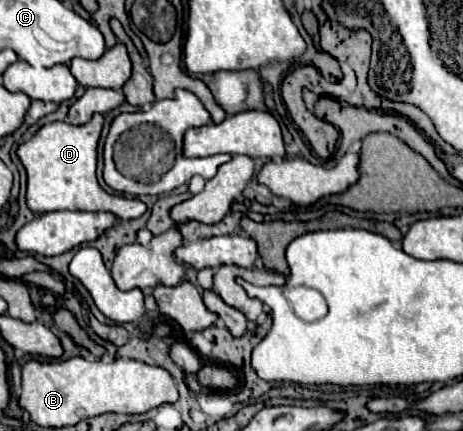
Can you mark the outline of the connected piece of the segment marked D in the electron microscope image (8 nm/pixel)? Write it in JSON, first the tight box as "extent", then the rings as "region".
{"extent":[17,113,147,219],"region":[[[99,113],[93,115],[93,119],[89,123],[79,125],[79,127],[55,121],[55,123],[43,125],[27,143],[23,143],[17,149],[17,155],[27,169],[27,205],[33,213],[49,213],[63,211],[63,209],[87,212],[105,211],[113,213],[117,219],[137,219],[147,211],[147,205],[143,201],[139,201],[137,197],[129,199],[123,195],[109,195],[97,183],[95,169],[97,169],[97,143],[101,137],[101,129],[103,129],[103,115],[99,115]]]}

